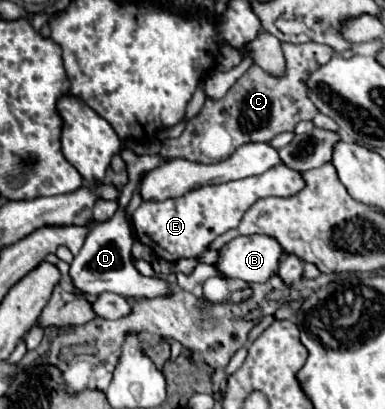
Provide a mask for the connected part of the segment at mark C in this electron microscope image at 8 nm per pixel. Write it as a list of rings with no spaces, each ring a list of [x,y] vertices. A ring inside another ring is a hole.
[[[314,41],[308,43],[282,43],[282,53],[286,59],[286,73],[282,77],[270,75],[258,65],[250,65],[248,71],[228,89],[222,99],[206,99],[202,111],[186,123],[178,141],[166,143],[160,149],[164,161],[188,159],[196,163],[218,163],[230,157],[240,145],[254,141],[270,141],[284,131],[294,131],[294,127],[304,119],[314,119],[318,107],[308,97],[310,75],[326,65],[332,57],[352,57],[354,51],[334,51],[328,45]]]

